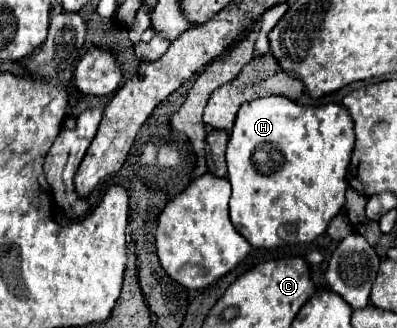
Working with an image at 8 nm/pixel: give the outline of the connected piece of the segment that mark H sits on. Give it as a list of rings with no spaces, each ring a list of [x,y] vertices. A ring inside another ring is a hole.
[[[266,96],[242,104],[226,148],[228,182],[232,184],[230,222],[250,244],[254,244],[254,248],[280,248],[274,244],[292,246],[316,240],[344,208],[352,150],[352,118],[342,106],[300,106],[282,96]]]

